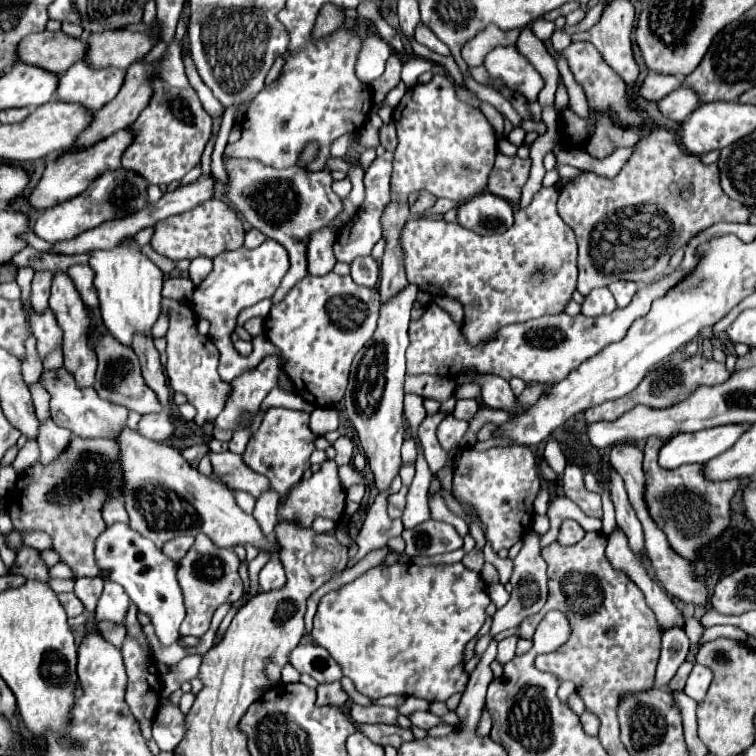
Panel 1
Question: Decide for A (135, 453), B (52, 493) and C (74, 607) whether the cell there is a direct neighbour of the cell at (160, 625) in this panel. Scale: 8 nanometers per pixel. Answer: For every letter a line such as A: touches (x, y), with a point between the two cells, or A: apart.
A: touches (144, 536)
B: touches (94, 549)
C: apart

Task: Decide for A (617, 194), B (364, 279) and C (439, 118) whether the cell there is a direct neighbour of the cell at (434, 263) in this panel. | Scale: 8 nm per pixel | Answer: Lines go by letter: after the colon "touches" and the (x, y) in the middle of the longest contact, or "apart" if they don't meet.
A: touches (572, 232)
B: apart
C: touches (402, 251)

